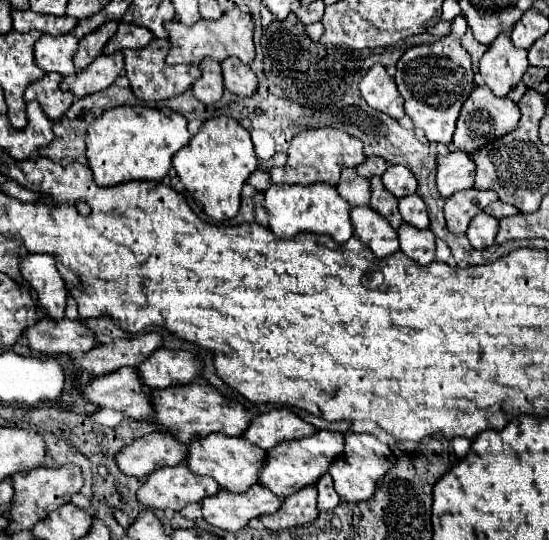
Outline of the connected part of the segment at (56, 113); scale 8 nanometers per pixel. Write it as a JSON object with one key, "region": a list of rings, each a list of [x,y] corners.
{"region":[[[44,75],[38,83],[30,83],[30,87],[26,87],[26,101],[38,101],[52,121],[60,119],[74,101],[74,95],[58,87],[60,79],[62,75]]]}

